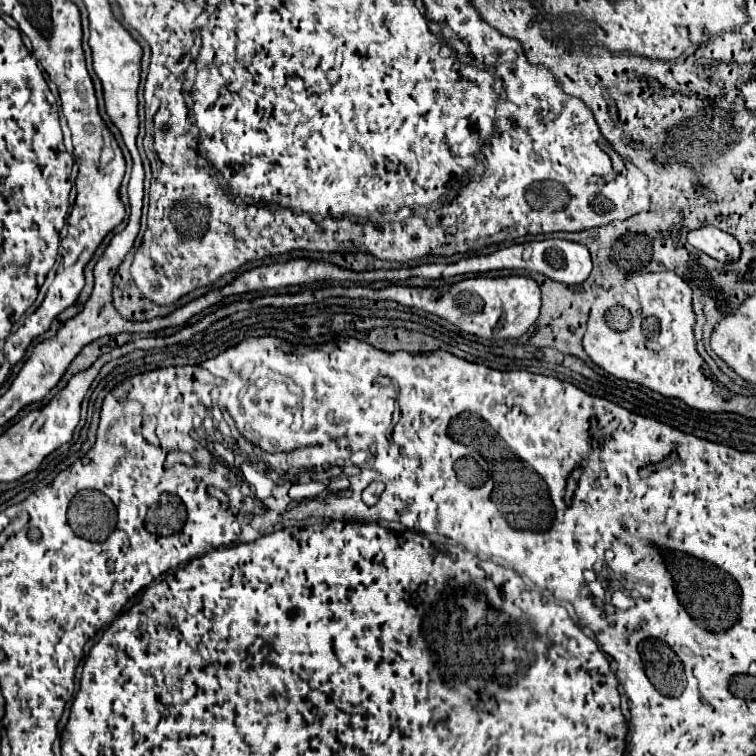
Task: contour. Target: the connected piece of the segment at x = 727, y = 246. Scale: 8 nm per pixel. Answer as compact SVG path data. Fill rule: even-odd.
M713 226L691 230L687 234L687 240L691 246L695 246L697 250L705 252L707 256L719 262L735 262L739 260L739 254L741 254L739 242L731 234Z

